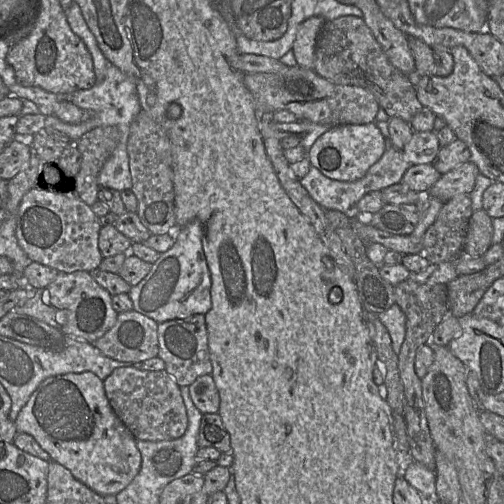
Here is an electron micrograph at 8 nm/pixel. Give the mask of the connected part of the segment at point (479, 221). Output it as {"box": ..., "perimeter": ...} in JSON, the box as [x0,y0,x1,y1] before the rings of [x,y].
{"box":[464,208,493,256],"perimeter":[[[481,208],[474,211],[468,225],[464,255],[483,256],[492,245],[493,219]]]}

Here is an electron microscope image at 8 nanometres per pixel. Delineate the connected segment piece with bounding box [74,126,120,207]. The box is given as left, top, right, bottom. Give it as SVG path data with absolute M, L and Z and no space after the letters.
M101 126L85 133L74 142L82 162L75 176L76 194L90 207L98 200L98 175L120 140L115 126Z

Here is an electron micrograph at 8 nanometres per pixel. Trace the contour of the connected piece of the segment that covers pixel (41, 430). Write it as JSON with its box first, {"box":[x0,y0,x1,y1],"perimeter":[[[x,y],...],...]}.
{"box":[14,372,141,496],"perimeter":[[[92,372],[68,373],[45,379],[14,423],[18,433],[31,435],[52,461],[64,466],[78,481],[101,496],[115,496],[131,483],[140,470],[141,453],[136,439],[112,410],[103,381]]]}

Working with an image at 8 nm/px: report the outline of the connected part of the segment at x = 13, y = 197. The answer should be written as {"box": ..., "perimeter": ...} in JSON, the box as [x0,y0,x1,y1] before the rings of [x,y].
{"box":[6,154,44,225],"perimeter":[[[32,154],[29,162],[25,167],[12,179],[8,181],[8,201],[6,204],[6,215],[16,215],[16,225],[17,225],[17,209],[21,203],[24,195],[36,186],[41,186],[42,178],[44,176],[43,172],[43,161],[35,154]]]}

